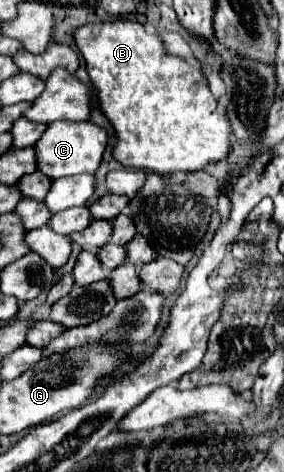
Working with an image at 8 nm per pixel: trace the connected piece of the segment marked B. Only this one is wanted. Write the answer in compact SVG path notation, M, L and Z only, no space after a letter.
M116 20L84 24L76 28L74 42L86 62L86 72L96 88L98 106L116 132L116 144L112 156L126 168L150 170L154 174L168 172L192 172L200 170L214 160L224 160L230 152L230 120L218 114L218 100L202 84L200 68L190 66L184 58L170 56L162 48L162 40L156 34L148 34L140 22Z

